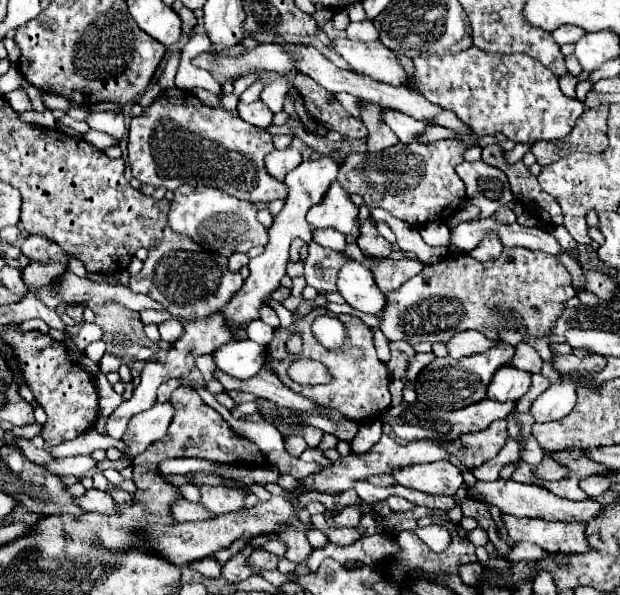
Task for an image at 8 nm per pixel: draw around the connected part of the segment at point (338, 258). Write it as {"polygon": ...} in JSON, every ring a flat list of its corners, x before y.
{"polygon":[[310,241,308,247,308,259,304,261,306,283,316,291,336,291,336,273,350,259,344,253,314,245,314,241]]}

